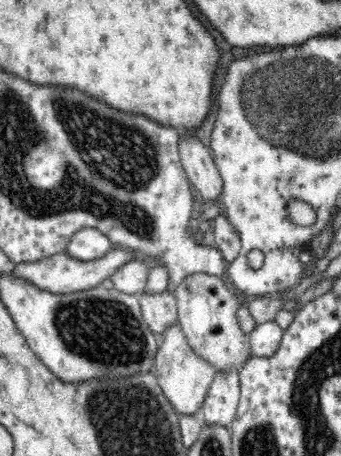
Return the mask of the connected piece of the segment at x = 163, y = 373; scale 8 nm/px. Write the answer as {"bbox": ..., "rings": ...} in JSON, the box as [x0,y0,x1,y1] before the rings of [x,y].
{"bbox":[153,322,216,417],"rings":[[[178,322],[167,326],[161,337],[163,339],[155,356],[153,371],[158,384],[169,403],[175,408],[177,415],[200,417],[209,386],[216,375],[215,368],[211,367],[205,358],[193,353],[193,348],[189,347],[189,342]]]}

